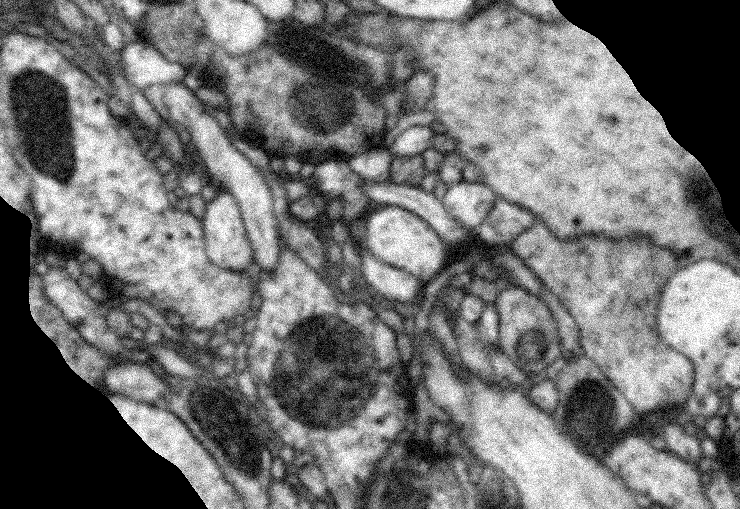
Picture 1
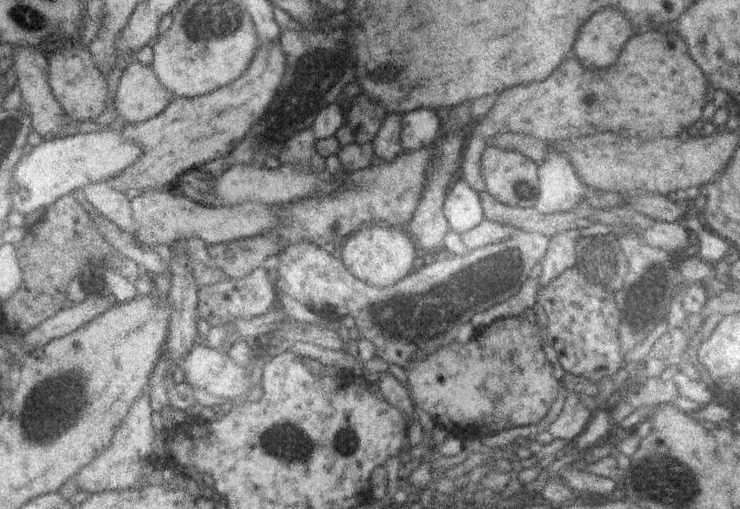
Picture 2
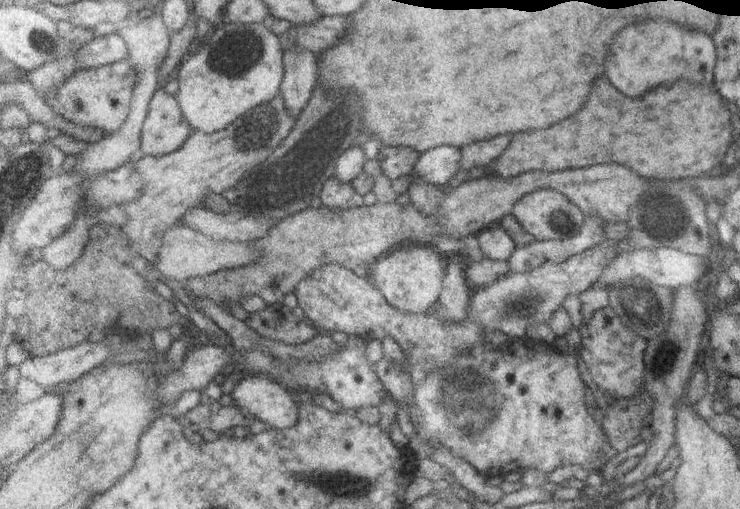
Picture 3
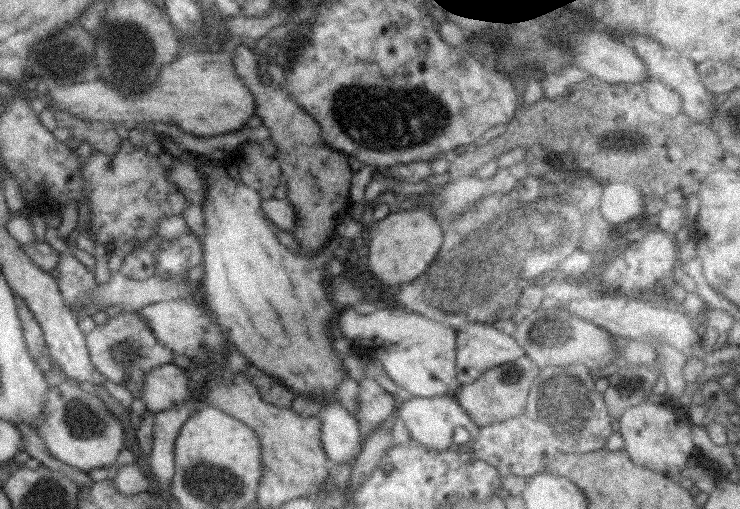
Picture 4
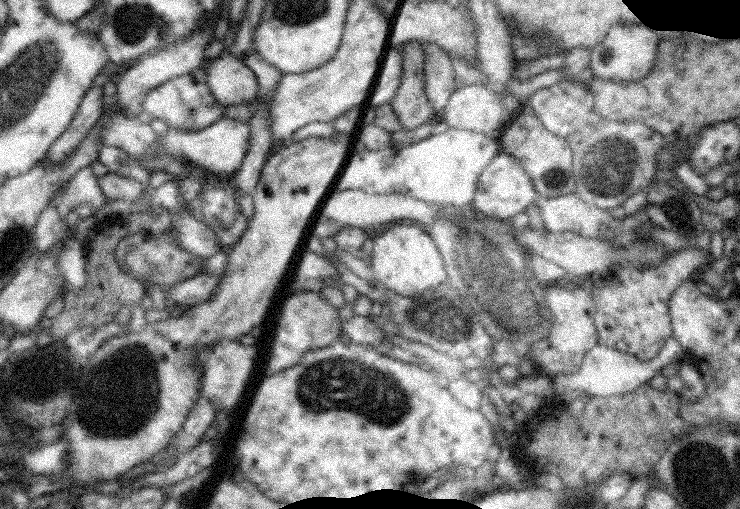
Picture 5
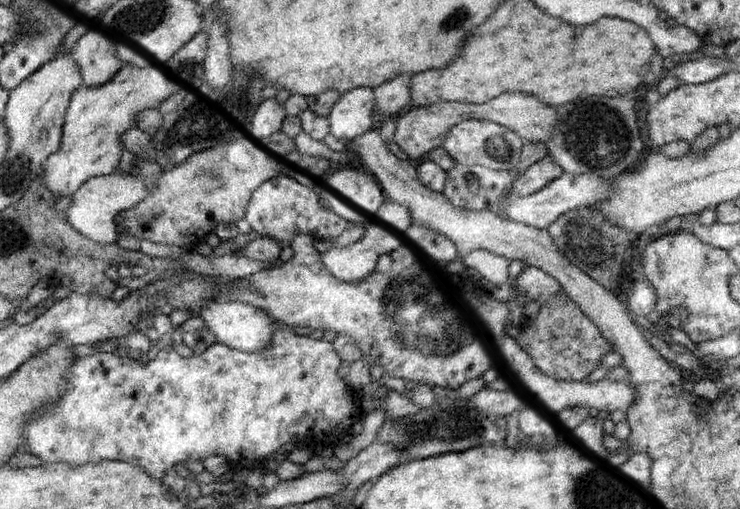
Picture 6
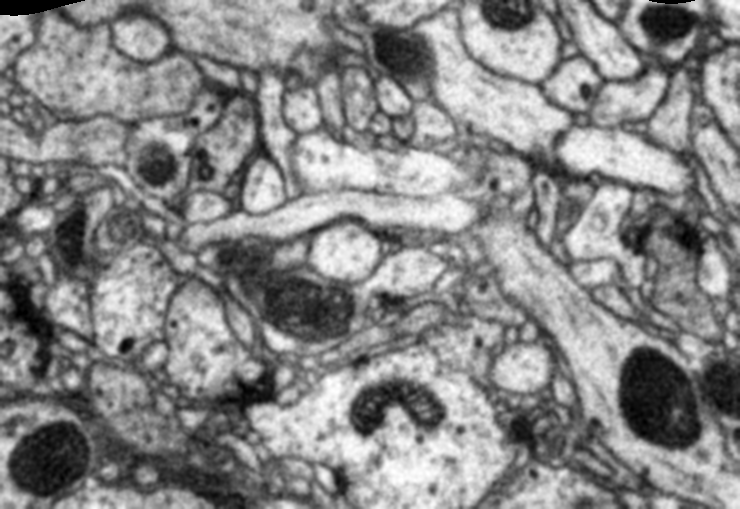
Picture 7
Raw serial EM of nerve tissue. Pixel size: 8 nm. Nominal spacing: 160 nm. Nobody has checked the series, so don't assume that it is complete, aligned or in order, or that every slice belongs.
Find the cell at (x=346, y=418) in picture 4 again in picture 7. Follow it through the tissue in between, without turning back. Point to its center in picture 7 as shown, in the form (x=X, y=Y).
(x=392, y=100)

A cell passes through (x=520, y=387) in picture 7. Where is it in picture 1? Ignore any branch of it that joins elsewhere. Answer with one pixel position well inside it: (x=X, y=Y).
(x=228, y=248)

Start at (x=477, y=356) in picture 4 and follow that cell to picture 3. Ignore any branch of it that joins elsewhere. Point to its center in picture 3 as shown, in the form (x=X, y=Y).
(x=495, y=243)

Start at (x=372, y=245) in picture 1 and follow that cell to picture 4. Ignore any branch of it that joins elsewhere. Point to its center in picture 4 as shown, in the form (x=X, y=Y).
(x=403, y=246)

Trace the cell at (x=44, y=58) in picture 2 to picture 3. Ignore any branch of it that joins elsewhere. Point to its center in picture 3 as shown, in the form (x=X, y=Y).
(x=51, y=76)

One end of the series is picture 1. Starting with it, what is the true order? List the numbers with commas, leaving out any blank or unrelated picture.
1, 6, 3, 2, 7, 5, 4

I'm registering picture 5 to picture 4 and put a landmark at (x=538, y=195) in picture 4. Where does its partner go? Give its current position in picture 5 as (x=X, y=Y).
(x=533, y=354)

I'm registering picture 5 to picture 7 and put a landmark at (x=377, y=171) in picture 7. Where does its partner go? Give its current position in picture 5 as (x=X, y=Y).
(x=377, y=168)

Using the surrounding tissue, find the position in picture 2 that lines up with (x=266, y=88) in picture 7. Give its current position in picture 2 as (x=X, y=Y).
(x=466, y=104)

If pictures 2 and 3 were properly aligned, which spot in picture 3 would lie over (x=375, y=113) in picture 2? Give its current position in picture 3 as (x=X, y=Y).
(x=414, y=143)

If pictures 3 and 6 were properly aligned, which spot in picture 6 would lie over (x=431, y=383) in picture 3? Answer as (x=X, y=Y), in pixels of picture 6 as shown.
(x=396, y=293)

